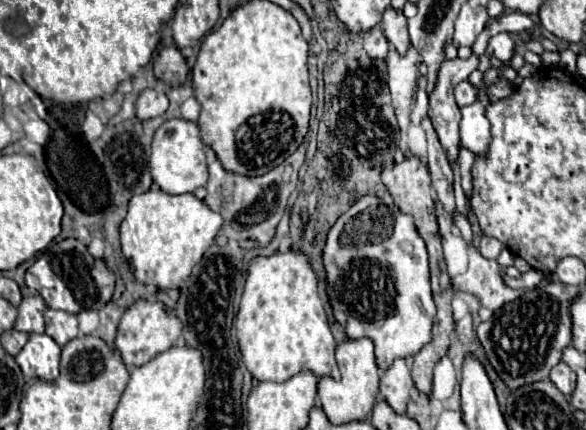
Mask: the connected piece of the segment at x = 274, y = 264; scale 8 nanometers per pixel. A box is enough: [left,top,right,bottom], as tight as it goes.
[235,252,339,382]

